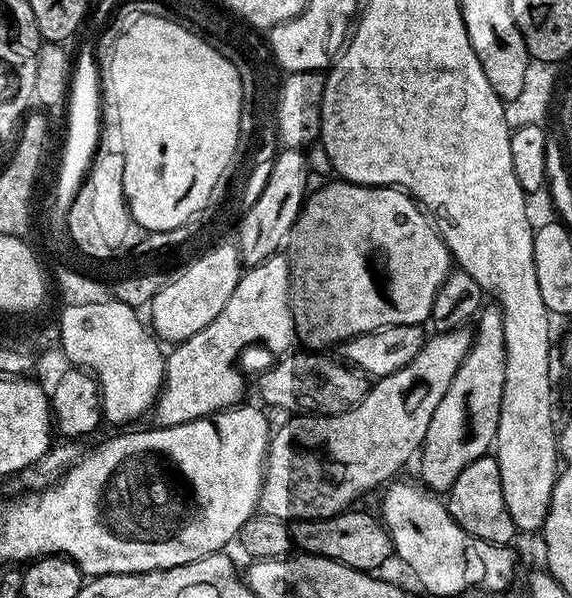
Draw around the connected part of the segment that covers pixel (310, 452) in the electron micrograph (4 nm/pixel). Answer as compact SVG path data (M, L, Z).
M470 326L458 327L452 331L441 331L424 342L419 355L409 365L376 378L368 386L367 395L353 409L336 415L304 415L291 417L288 423L274 428L271 443L267 446L267 461L263 477L263 488L259 494L258 510L269 517L284 521L296 519L324 519L340 515L370 491L378 492L384 485L390 484L395 475L407 462L420 454L425 433L429 433L429 421L433 421L433 412L441 405L445 389L471 348L473 331Z

